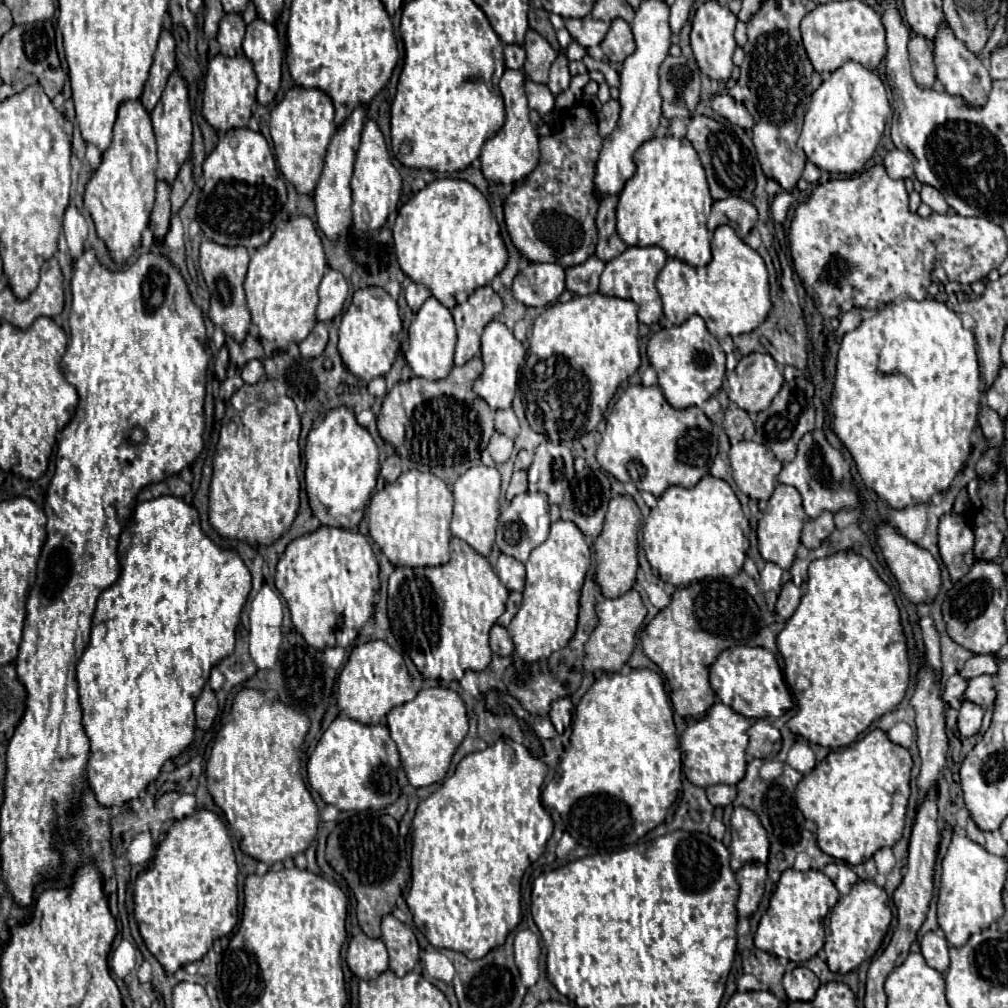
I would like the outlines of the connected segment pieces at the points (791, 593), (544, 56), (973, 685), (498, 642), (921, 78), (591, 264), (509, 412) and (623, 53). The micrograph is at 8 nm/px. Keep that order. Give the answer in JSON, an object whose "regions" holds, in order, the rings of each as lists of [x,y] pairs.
{"regions":[[[[787,581],[779,593],[779,599],[777,599],[777,613],[783,617],[783,619],[789,619],[797,605],[799,605],[799,599],[801,599],[801,589],[793,585],[793,581]]],[[[531,29],[525,35],[525,51],[527,51],[527,59],[523,65],[525,73],[535,83],[547,83],[547,73],[557,57],[557,51],[537,31]]],[[[979,675],[979,677],[973,677],[973,679],[969,681],[965,699],[967,699],[967,701],[973,701],[975,705],[981,705],[981,707],[993,705],[993,701],[995,701],[993,677],[991,677],[991,675]]],[[[495,625],[491,629],[491,633],[489,633],[489,645],[491,645],[491,649],[493,649],[495,655],[511,655],[511,651],[513,651],[513,641],[511,641],[507,629],[501,627],[501,625]]],[[[913,35],[909,41],[909,61],[911,71],[921,87],[931,87],[935,81],[935,63],[933,63],[933,51],[925,37]]],[[[595,255],[589,257],[585,263],[565,269],[567,273],[567,289],[575,295],[589,295],[599,289],[599,277],[603,273],[605,263],[599,261]]],[[[497,409],[495,413],[495,429],[511,439],[519,435],[519,421],[513,413],[513,409]]],[[[615,19],[601,41],[601,49],[605,57],[613,63],[623,63],[625,57],[629,57],[635,51],[635,41],[631,33],[631,25],[623,19]]]]}

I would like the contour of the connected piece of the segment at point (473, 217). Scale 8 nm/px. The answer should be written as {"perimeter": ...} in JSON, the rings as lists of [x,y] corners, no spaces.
{"perimeter":[[[437,179],[413,195],[397,213],[393,237],[403,273],[427,285],[447,309],[463,303],[475,287],[491,283],[507,263],[507,249],[489,201],[463,179]]]}

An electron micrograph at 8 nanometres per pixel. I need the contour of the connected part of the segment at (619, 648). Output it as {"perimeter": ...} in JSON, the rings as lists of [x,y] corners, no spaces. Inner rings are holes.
{"perimeter":[[[629,589],[621,597],[601,599],[595,609],[597,609],[599,623],[597,623],[595,631],[591,633],[587,645],[585,645],[583,667],[585,667],[587,673],[595,673],[595,671],[621,671],[621,667],[627,663],[627,659],[631,657],[631,653],[635,649],[637,629],[641,627],[641,623],[643,623],[645,615],[647,615],[643,599],[641,599],[641,595],[635,589]]]}

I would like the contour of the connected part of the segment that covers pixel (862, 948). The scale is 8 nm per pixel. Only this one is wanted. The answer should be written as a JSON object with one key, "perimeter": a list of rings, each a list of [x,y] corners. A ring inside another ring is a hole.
{"perimeter":[[[857,881],[851,891],[837,901],[835,909],[831,909],[829,921],[829,931],[825,937],[827,965],[833,973],[849,973],[877,953],[889,929],[891,907],[887,891],[875,881]]]}

